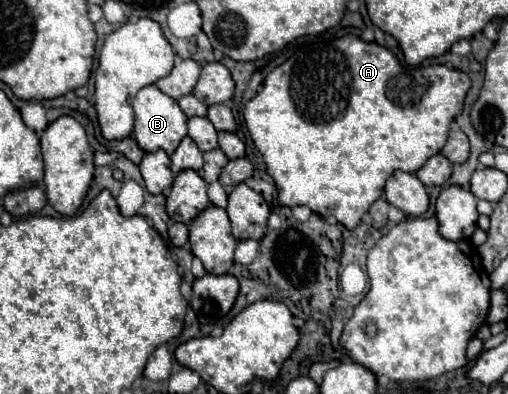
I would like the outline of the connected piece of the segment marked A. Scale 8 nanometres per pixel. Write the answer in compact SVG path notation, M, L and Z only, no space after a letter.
M346 35L336 41L316 43L314 53L298 51L272 69L262 91L246 103L244 121L254 145L266 161L268 175L278 187L280 205L308 205L316 215L332 215L346 229L354 229L370 205L382 195L386 179L396 169L416 173L432 155L440 153L450 123L464 107L468 89L468 75L458 69L448 69L446 65L418 67L414 83L414 77L410 81L410 73L398 63L392 51L378 43L366 43L356 35Z

